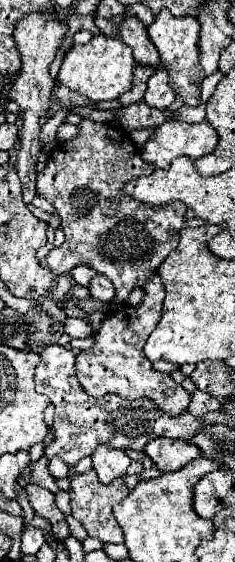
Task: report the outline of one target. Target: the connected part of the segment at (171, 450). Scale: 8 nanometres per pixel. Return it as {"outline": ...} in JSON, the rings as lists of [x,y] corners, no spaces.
{"outline":[[[156,437],[148,443],[146,455],[154,461],[154,465],[162,471],[178,471],[192,459],[200,457],[200,449],[188,441],[176,441],[166,437]]]}

